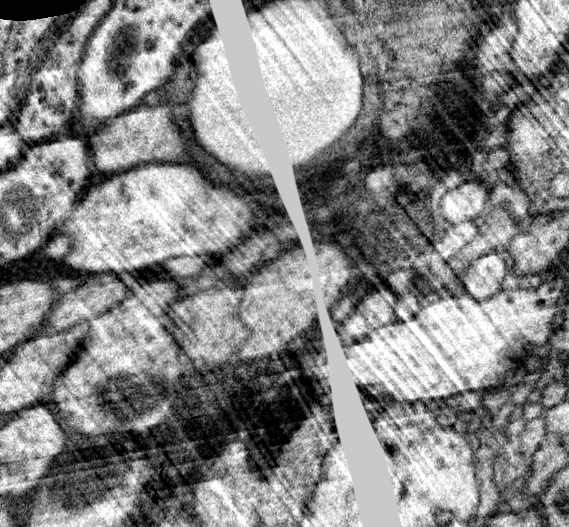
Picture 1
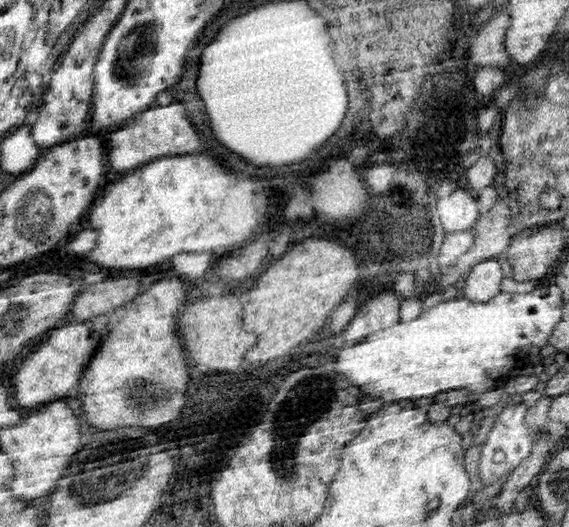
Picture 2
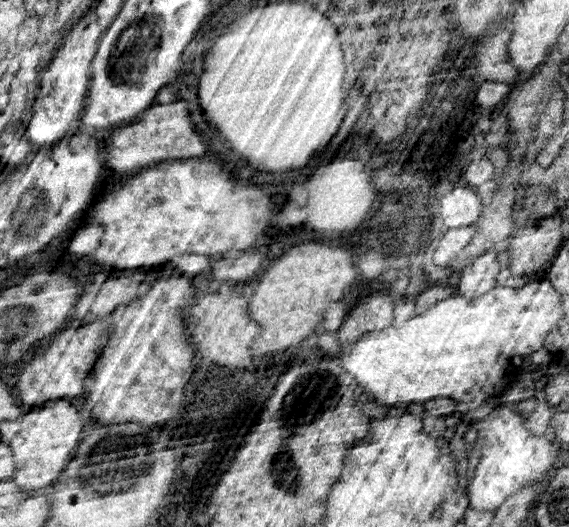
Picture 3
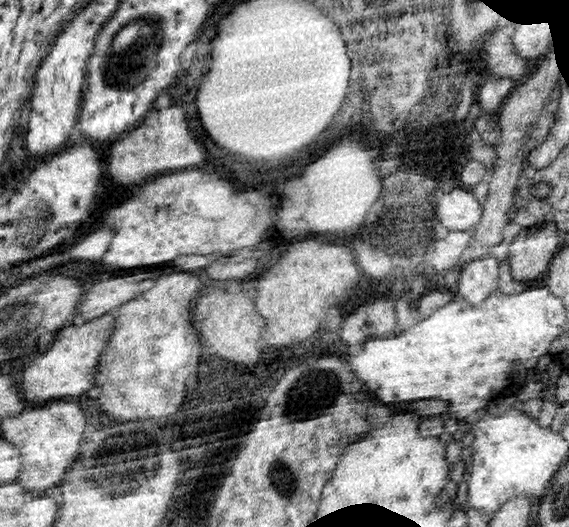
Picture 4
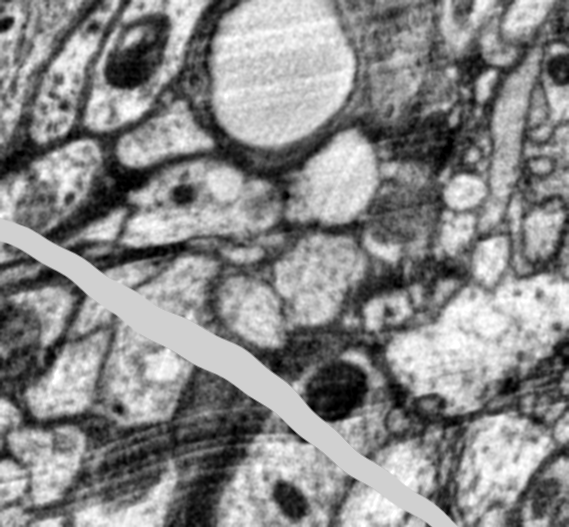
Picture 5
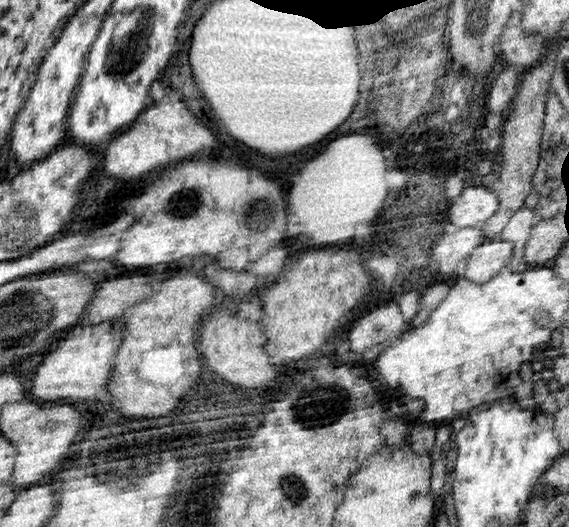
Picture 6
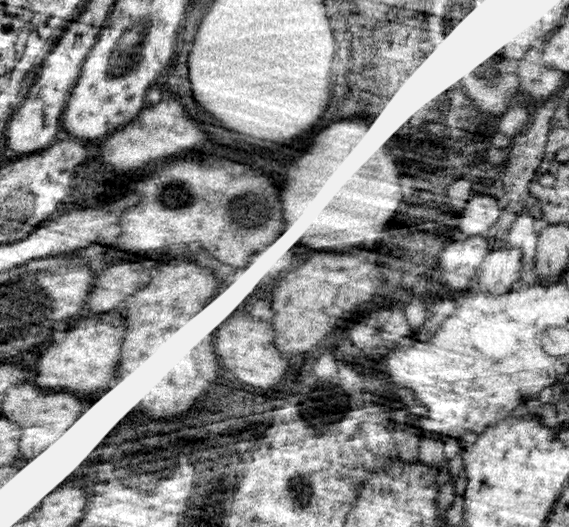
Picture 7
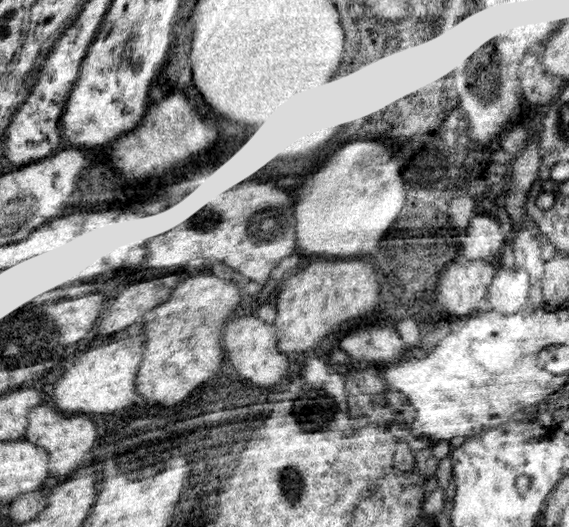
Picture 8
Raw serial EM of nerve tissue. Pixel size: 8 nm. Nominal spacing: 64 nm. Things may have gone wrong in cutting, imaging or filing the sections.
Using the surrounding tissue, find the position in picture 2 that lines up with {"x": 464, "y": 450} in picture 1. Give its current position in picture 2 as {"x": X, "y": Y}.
{"x": 456, "y": 441}

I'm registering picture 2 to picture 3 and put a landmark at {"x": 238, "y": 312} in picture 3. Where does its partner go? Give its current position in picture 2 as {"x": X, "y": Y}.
{"x": 236, "y": 320}

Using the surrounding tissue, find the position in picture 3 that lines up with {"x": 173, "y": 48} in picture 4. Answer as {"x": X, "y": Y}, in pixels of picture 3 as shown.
{"x": 174, "y": 47}

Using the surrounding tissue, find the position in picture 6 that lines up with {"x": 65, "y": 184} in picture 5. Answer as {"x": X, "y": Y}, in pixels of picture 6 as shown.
{"x": 49, "y": 201}

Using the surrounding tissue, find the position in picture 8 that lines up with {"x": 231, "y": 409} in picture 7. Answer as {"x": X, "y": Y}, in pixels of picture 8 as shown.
{"x": 226, "y": 401}

